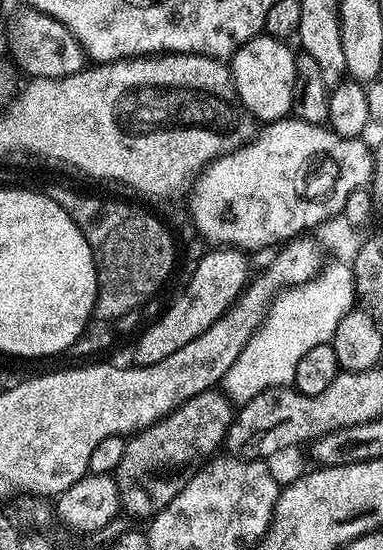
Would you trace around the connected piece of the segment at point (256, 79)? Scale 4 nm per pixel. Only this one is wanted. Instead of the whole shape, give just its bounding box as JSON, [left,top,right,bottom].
[230,36,297,124]

